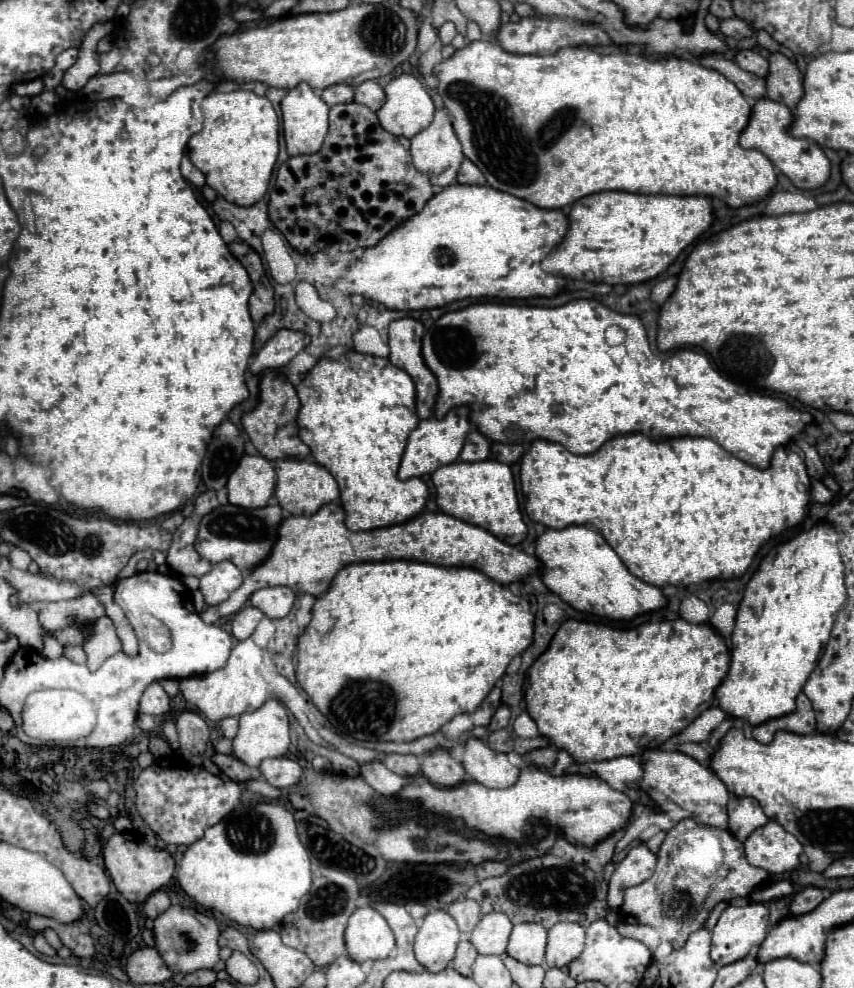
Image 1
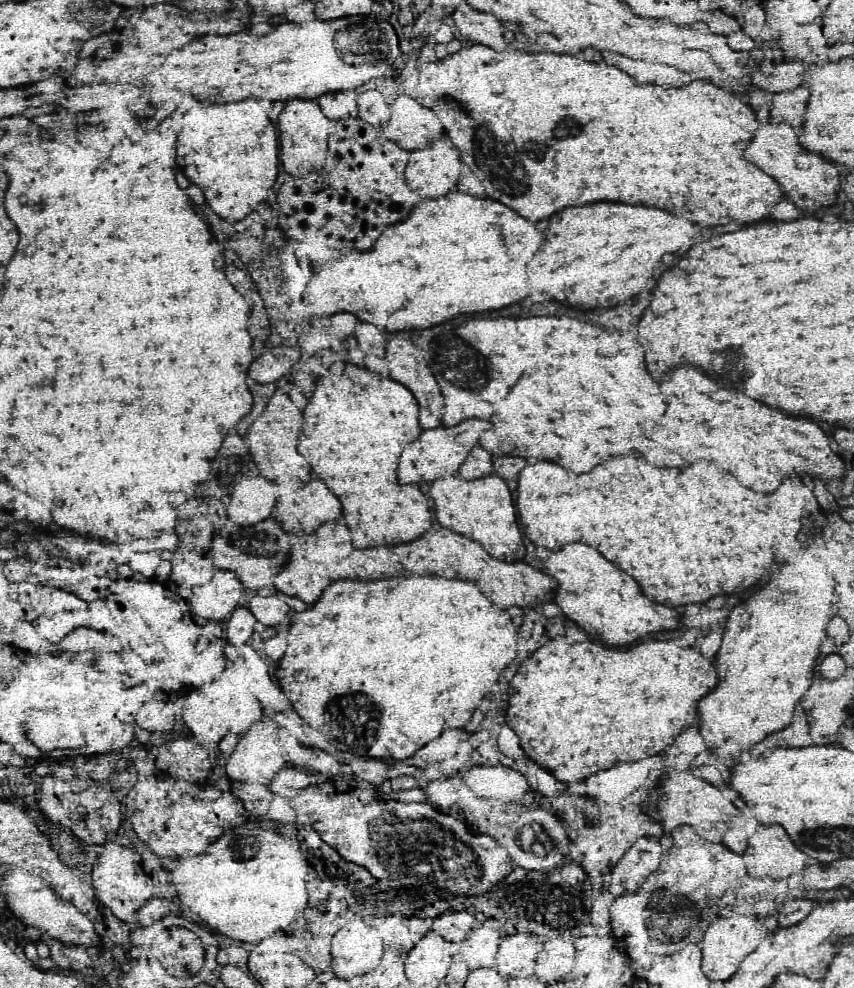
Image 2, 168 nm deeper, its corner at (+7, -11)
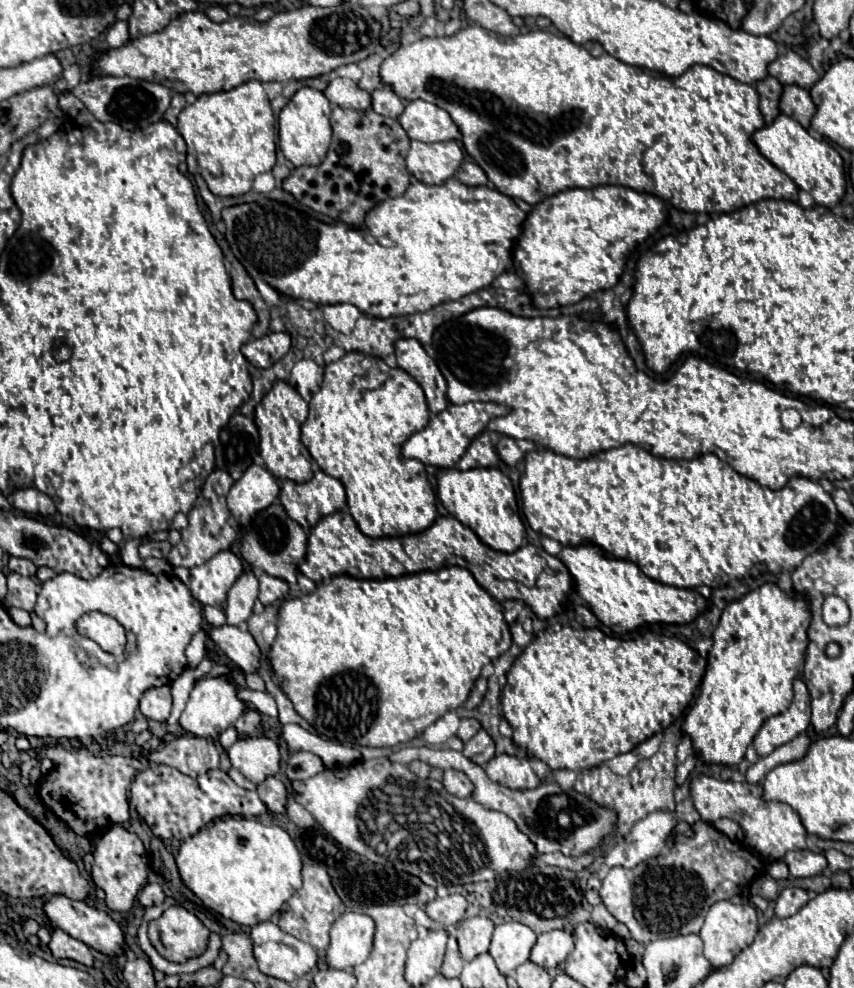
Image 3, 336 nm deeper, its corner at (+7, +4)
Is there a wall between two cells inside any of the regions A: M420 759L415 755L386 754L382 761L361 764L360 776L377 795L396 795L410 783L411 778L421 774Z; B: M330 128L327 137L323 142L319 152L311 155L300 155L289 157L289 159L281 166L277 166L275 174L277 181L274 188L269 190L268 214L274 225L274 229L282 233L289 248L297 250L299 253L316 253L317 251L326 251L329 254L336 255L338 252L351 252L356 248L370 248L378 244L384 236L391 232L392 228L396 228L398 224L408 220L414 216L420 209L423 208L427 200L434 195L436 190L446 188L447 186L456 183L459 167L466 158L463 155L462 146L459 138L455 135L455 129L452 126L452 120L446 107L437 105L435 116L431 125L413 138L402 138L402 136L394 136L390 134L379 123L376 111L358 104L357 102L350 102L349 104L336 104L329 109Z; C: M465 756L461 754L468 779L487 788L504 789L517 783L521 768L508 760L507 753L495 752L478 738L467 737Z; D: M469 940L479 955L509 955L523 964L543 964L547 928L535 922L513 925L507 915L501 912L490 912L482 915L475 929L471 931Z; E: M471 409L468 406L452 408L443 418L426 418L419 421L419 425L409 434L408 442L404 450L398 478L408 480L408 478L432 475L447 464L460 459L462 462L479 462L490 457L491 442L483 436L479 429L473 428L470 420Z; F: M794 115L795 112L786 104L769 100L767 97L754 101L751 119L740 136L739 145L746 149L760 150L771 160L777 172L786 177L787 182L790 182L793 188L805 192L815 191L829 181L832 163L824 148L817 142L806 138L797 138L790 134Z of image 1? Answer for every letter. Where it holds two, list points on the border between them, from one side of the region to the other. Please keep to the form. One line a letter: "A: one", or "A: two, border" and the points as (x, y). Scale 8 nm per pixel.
A: two, border (382, 760), (392, 771), (410, 778)
B: two, border (410, 139), (409, 152), (411, 163), (429, 180), (435, 190)
C: one
D: two, border (513, 925), (506, 943), (506, 954)
E: two, border (472, 427), (467, 433), (458, 455), (459, 458)
F: one

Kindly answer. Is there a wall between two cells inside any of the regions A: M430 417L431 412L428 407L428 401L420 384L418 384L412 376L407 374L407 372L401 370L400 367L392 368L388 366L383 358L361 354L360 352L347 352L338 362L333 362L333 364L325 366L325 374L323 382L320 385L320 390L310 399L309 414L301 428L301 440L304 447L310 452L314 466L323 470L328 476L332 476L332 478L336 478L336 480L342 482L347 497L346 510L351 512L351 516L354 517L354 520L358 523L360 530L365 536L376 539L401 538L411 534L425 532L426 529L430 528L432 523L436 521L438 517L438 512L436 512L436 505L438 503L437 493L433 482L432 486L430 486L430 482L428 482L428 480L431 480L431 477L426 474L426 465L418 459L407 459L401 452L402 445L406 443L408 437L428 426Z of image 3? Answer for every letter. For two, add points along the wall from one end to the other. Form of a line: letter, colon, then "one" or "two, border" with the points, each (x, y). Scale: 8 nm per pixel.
A: one

